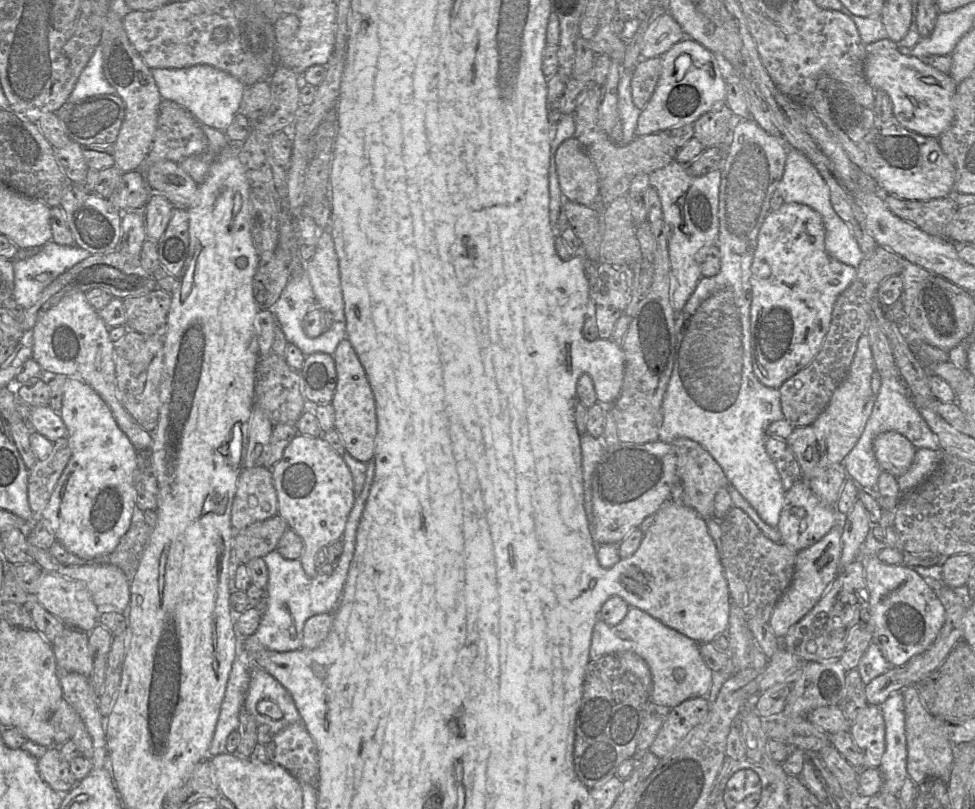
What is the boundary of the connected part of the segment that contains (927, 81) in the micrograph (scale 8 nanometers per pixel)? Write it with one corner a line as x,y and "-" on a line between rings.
898,50
868,55
864,73
875,90
883,90
889,95
893,120
904,128
938,138
951,125
954,118
952,99
958,84
949,73
941,72
922,59
899,53

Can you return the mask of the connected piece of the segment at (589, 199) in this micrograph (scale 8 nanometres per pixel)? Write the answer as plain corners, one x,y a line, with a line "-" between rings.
573,136
555,154
561,193
565,201
595,206
599,199
599,176
580,142

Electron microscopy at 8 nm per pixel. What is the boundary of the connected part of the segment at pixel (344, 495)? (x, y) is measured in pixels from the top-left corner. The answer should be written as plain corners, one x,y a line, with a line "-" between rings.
297,434
271,469
278,515
303,541
301,565
310,578
316,577
315,557
319,550
341,541
349,513
356,499
353,480
342,455
320,437

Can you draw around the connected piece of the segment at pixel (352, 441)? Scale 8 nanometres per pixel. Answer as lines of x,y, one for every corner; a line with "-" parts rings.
344,338
333,355
337,374
332,406
335,412
334,429
339,433
346,453
354,459
368,463
374,458
377,437
375,398
365,370
350,341

